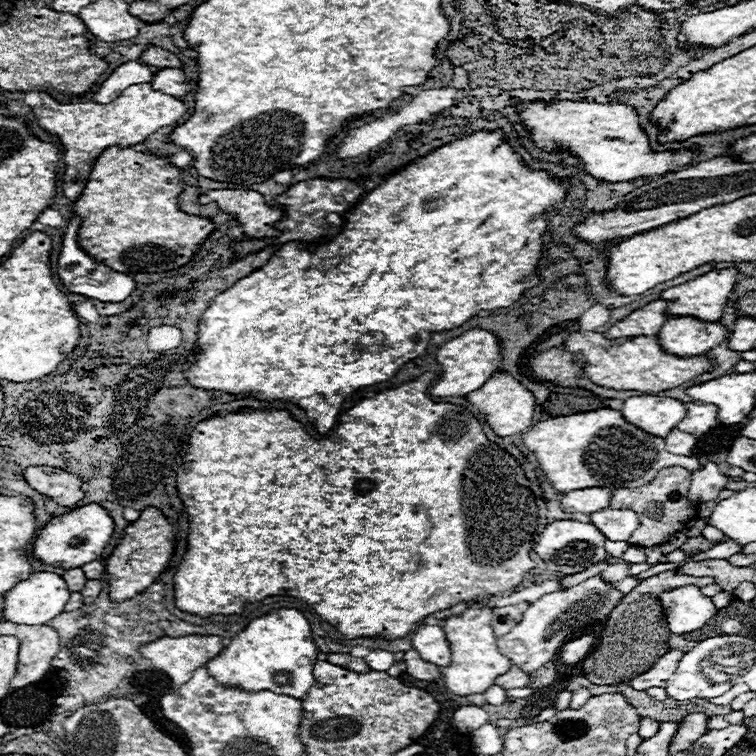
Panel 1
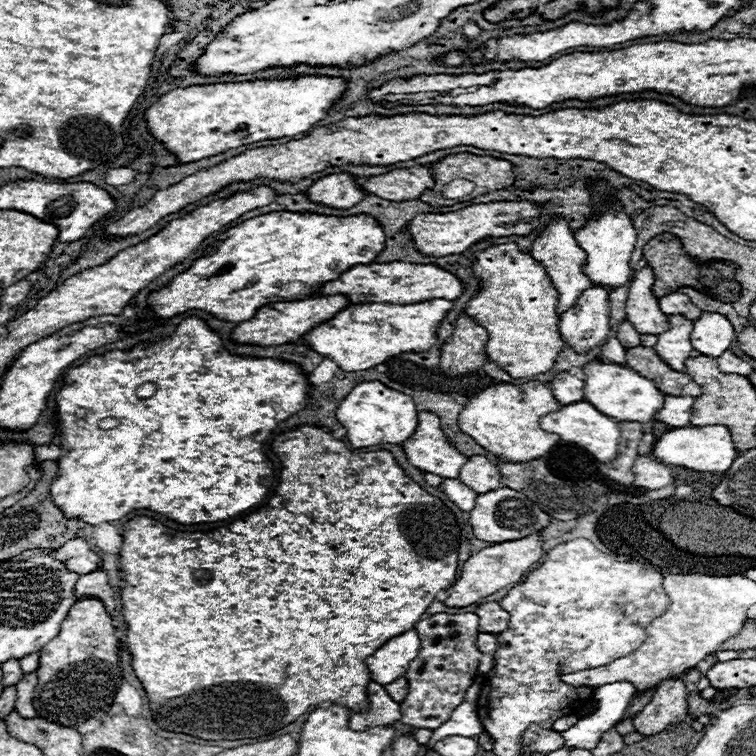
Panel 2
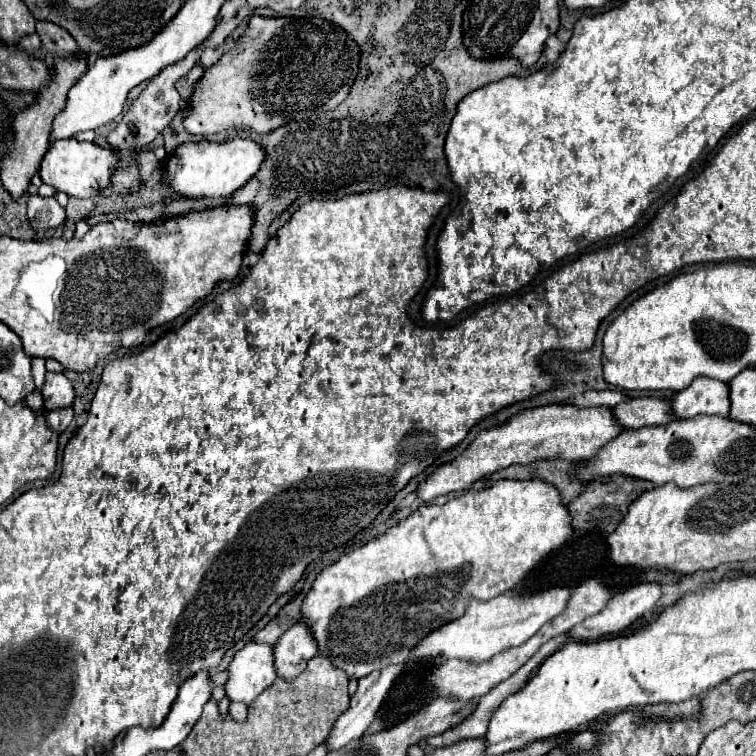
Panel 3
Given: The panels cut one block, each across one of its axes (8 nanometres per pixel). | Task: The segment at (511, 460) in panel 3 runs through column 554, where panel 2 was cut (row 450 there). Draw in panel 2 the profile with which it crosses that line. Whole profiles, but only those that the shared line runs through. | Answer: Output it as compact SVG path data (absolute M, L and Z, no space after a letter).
M418 412L416 432L402 444L408 462L422 472L432 472L442 478L458 478L466 460L442 432L440 418L434 412Z

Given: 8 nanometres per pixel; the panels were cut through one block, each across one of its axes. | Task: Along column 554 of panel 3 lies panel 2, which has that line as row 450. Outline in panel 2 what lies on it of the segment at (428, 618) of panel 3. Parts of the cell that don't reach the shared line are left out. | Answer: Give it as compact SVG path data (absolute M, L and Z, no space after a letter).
M502 382L492 384L472 396L458 416L458 426L462 432L472 436L482 448L500 456L500 460L536 460L546 456L550 448L560 442L558 436L552 436L550 432L544 432L540 428L540 418L548 412L554 412L556 408L560 408L560 404L554 400L550 388L542 382L528 382L520 386Z

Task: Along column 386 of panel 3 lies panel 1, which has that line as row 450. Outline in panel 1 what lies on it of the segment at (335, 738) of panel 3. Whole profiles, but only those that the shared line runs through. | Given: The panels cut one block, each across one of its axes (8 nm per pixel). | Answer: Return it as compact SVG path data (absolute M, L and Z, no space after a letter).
M674 428L666 438L666 448L672 454L684 454L684 456L692 456L694 446L696 446L696 438L690 434L680 432L678 428Z

